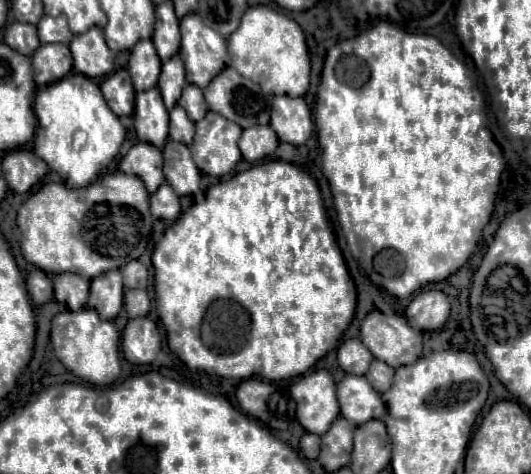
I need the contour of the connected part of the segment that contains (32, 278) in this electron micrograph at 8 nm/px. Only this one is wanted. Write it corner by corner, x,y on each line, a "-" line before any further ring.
39,268
31,270
27,274
27,292
29,292
35,306
49,302
53,298
53,286
51,286
49,276
45,272
41,272

